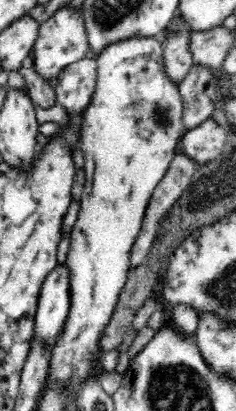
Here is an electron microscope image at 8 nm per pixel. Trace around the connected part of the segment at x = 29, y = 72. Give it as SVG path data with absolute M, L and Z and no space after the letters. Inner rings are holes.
M33 57L23 61L18 68L18 72L23 76L29 95L31 95L36 105L39 104L43 108L55 106L56 93L54 92L54 87L50 85L50 81L47 78L37 71Z

